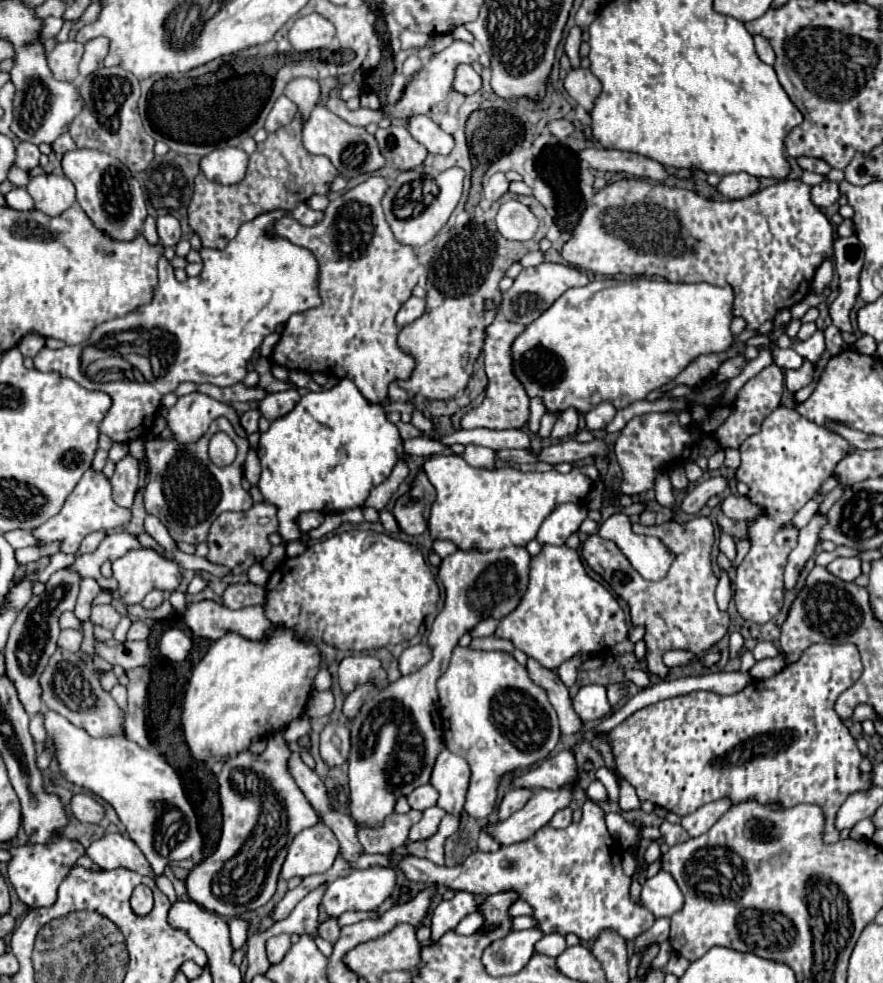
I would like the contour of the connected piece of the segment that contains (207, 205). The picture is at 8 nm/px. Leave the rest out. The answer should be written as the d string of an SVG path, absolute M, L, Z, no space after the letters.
M295 114L293 122L269 134L265 142L257 144L257 150L249 156L249 168L245 178L233 186L221 186L207 180L203 174L195 178L195 190L187 208L187 220L191 230L201 238L205 248L225 248L239 230L241 224L271 210L291 212L297 204L307 202L315 194L327 196L331 182L339 176L339 170L325 156L315 156L303 148L301 142L303 116Z

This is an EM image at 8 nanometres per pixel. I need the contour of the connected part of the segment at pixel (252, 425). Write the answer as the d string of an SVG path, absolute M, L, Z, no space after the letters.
M251 408L251 410L247 410L247 412L241 416L241 424L243 424L243 428L247 430L247 434L253 434L253 432L257 430L259 418L261 418L259 408Z

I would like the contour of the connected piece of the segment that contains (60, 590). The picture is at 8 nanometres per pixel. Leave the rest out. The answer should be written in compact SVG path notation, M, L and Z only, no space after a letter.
M57 570L49 582L45 584L45 592L41 596L31 596L31 600L25 604L25 608L19 612L7 640L7 654L5 654L5 668L7 678L13 682L17 696L25 708L27 714L35 714L43 710L41 700L41 684L39 678L43 670L47 668L47 662L51 654L57 650L57 636L59 636L59 616L65 610L75 608L75 600L79 594L79 576L69 570Z

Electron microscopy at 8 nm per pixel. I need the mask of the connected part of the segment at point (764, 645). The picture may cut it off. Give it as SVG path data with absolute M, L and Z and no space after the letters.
M759 642L755 648L753 648L753 656L755 660L765 660L765 658L775 658L779 652L777 648L771 644L771 642Z

